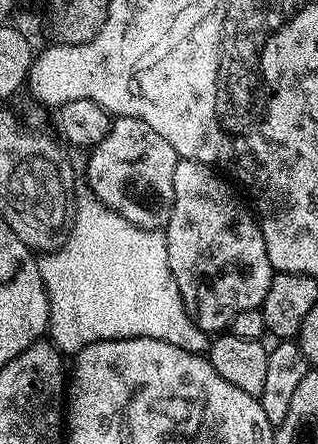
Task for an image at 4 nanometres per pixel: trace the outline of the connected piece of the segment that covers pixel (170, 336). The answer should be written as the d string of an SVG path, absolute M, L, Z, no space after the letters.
M81 191L73 210L73 230L54 253L44 254L39 261L43 287L49 296L48 340L62 354L75 355L83 347L100 341L118 341L132 337L159 339L188 353L208 354L210 334L202 331L185 311L185 304L175 283L167 259L167 239L157 229L140 229L102 205L94 193Z

